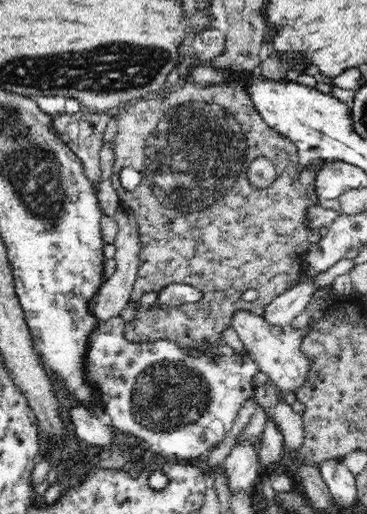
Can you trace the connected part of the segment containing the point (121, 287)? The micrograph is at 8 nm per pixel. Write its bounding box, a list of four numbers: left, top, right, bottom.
[94,203,142,321]

